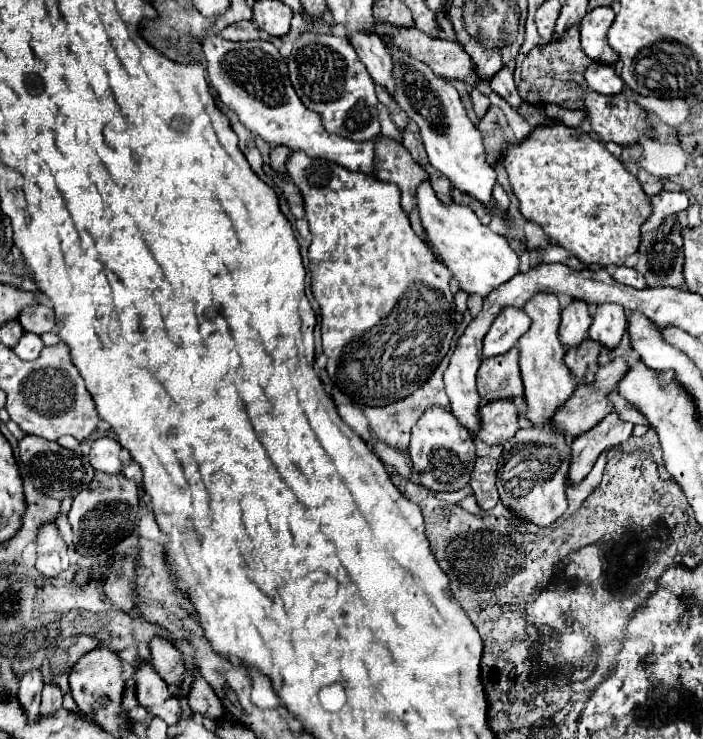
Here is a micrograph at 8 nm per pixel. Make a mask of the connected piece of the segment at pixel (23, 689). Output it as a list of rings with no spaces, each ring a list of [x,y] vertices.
[[[34,669],[30,673],[26,673],[20,679],[20,691],[18,691],[18,701],[20,701],[20,709],[24,711],[24,715],[32,721],[36,719],[38,711],[40,711],[40,693],[42,693],[42,677],[40,671]]]

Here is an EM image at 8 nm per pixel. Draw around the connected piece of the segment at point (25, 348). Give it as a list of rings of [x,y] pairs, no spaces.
[[[24,335],[22,339],[20,339],[20,343],[14,347],[14,353],[20,357],[20,359],[24,359],[24,361],[34,361],[38,355],[40,355],[40,351],[42,351],[42,339],[38,337],[38,335]]]

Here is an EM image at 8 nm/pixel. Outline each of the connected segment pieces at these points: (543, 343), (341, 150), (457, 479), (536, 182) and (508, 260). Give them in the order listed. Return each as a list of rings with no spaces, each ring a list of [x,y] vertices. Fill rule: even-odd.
[[[534,295],[524,307],[526,315],[532,319],[530,329],[520,337],[518,351],[520,351],[520,371],[524,381],[524,397],[528,401],[528,419],[534,425],[548,425],[548,419],[554,411],[572,395],[576,387],[574,375],[564,365],[564,345],[558,339],[558,325],[560,325],[560,303],[556,295]]]
[[[212,35],[204,39],[204,57],[208,63],[210,83],[220,101],[232,109],[240,123],[254,135],[260,135],[270,145],[286,145],[292,151],[302,149],[308,157],[326,159],[352,171],[372,173],[374,143],[352,143],[350,139],[340,139],[340,135],[328,135],[322,127],[320,115],[308,111],[300,103],[288,79],[286,59],[270,41],[254,39],[246,43],[232,43],[220,35]]]
[[[430,407],[412,427],[408,453],[412,461],[414,481],[430,491],[458,491],[470,483],[470,473],[476,459],[474,437],[456,421],[450,411],[442,407]]]
[[[562,123],[538,125],[524,141],[506,147],[504,167],[512,191],[520,201],[520,213],[528,221],[538,223],[548,239],[566,247],[584,265],[624,265],[626,259],[638,251],[640,225],[652,213],[650,199],[642,191],[638,179],[594,135]]]
[[[428,181],[418,185],[416,203],[418,203],[422,229],[426,233],[426,245],[450,269],[452,277],[458,281],[458,287],[462,291],[486,297],[490,291],[494,291],[498,285],[506,283],[520,271],[518,255],[508,245],[508,241],[502,235],[492,233],[486,225],[482,225],[470,207],[460,203],[444,205],[434,195]]]

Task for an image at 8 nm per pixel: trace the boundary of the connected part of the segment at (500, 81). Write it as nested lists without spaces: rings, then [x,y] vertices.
[[[502,67],[488,83],[490,83],[494,93],[498,93],[502,99],[506,99],[512,105],[512,109],[518,109],[522,99],[520,99],[518,91],[516,91],[516,83],[514,83],[510,67]]]

